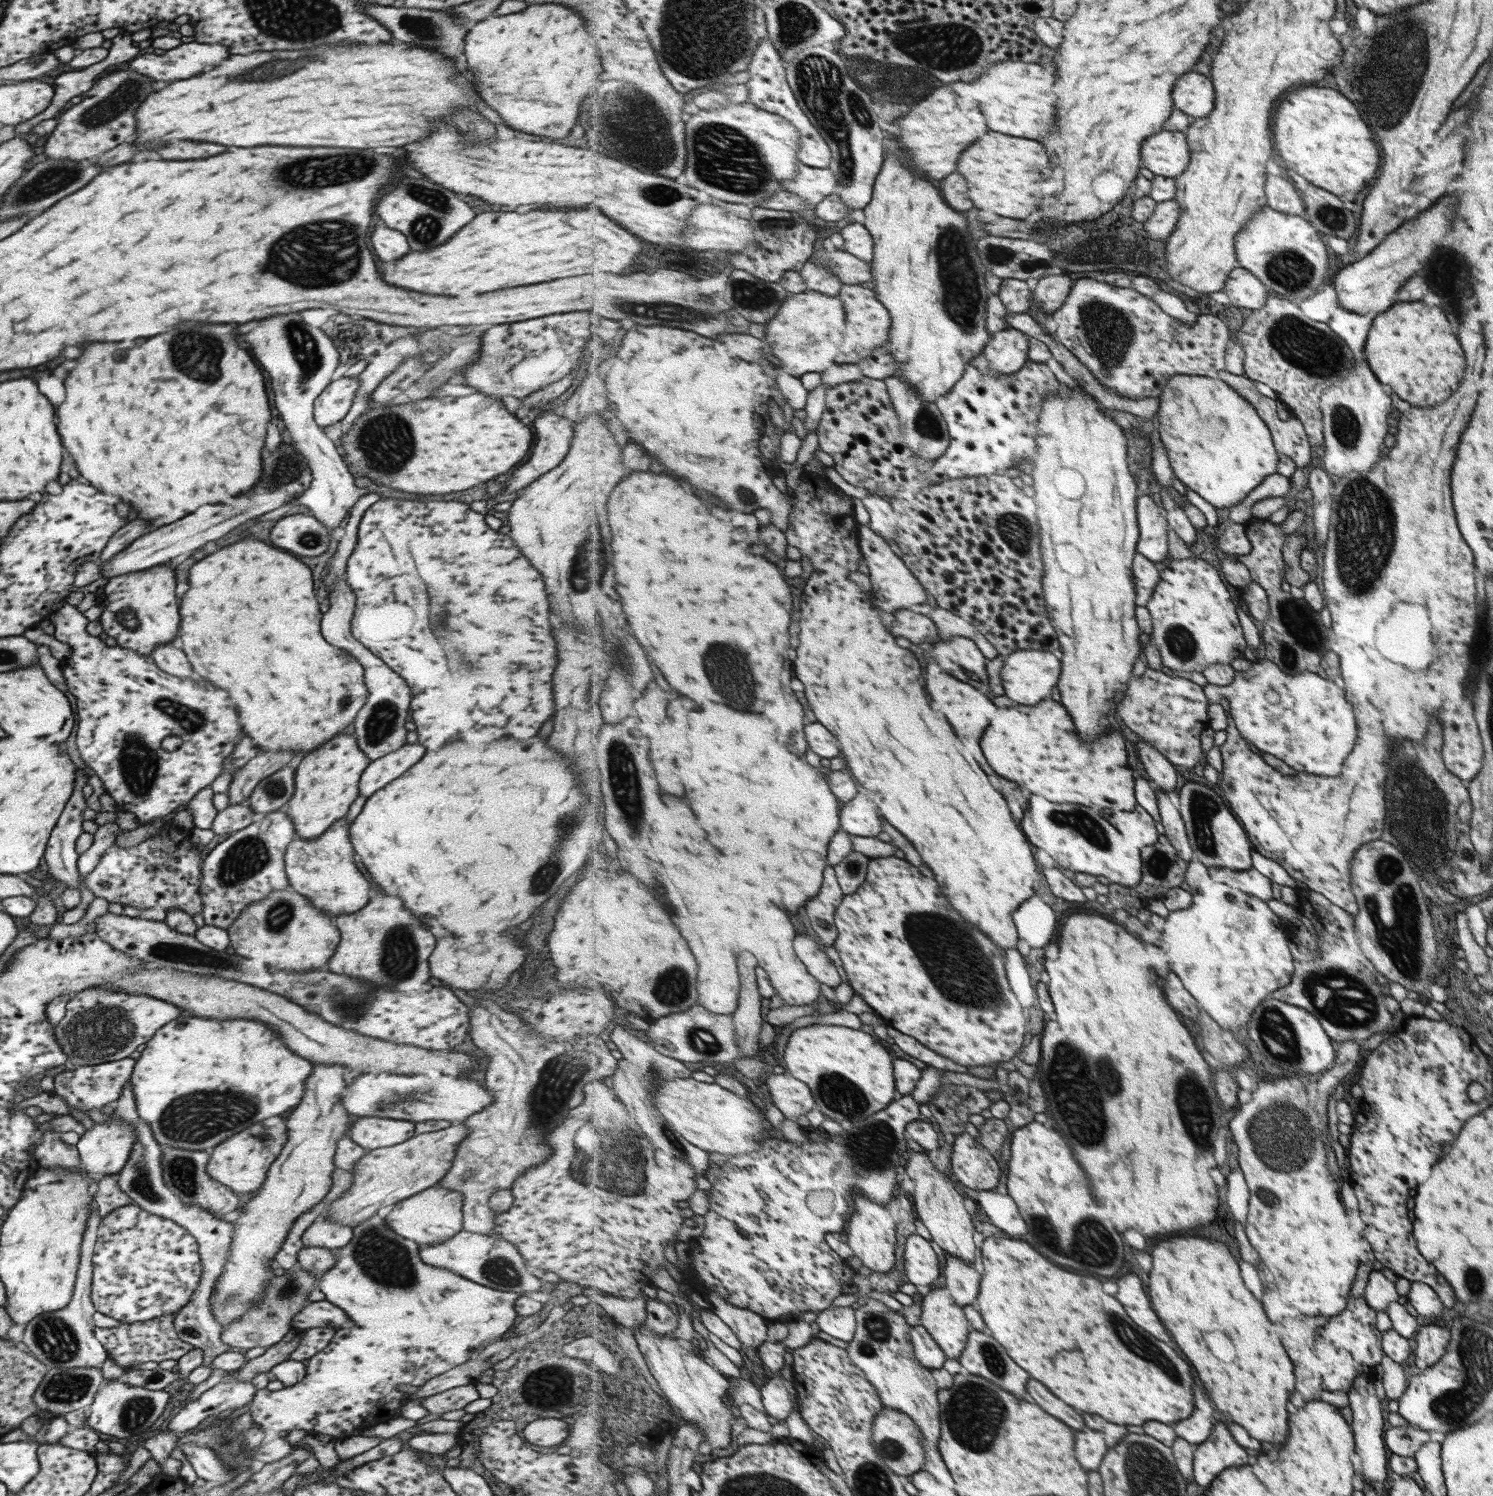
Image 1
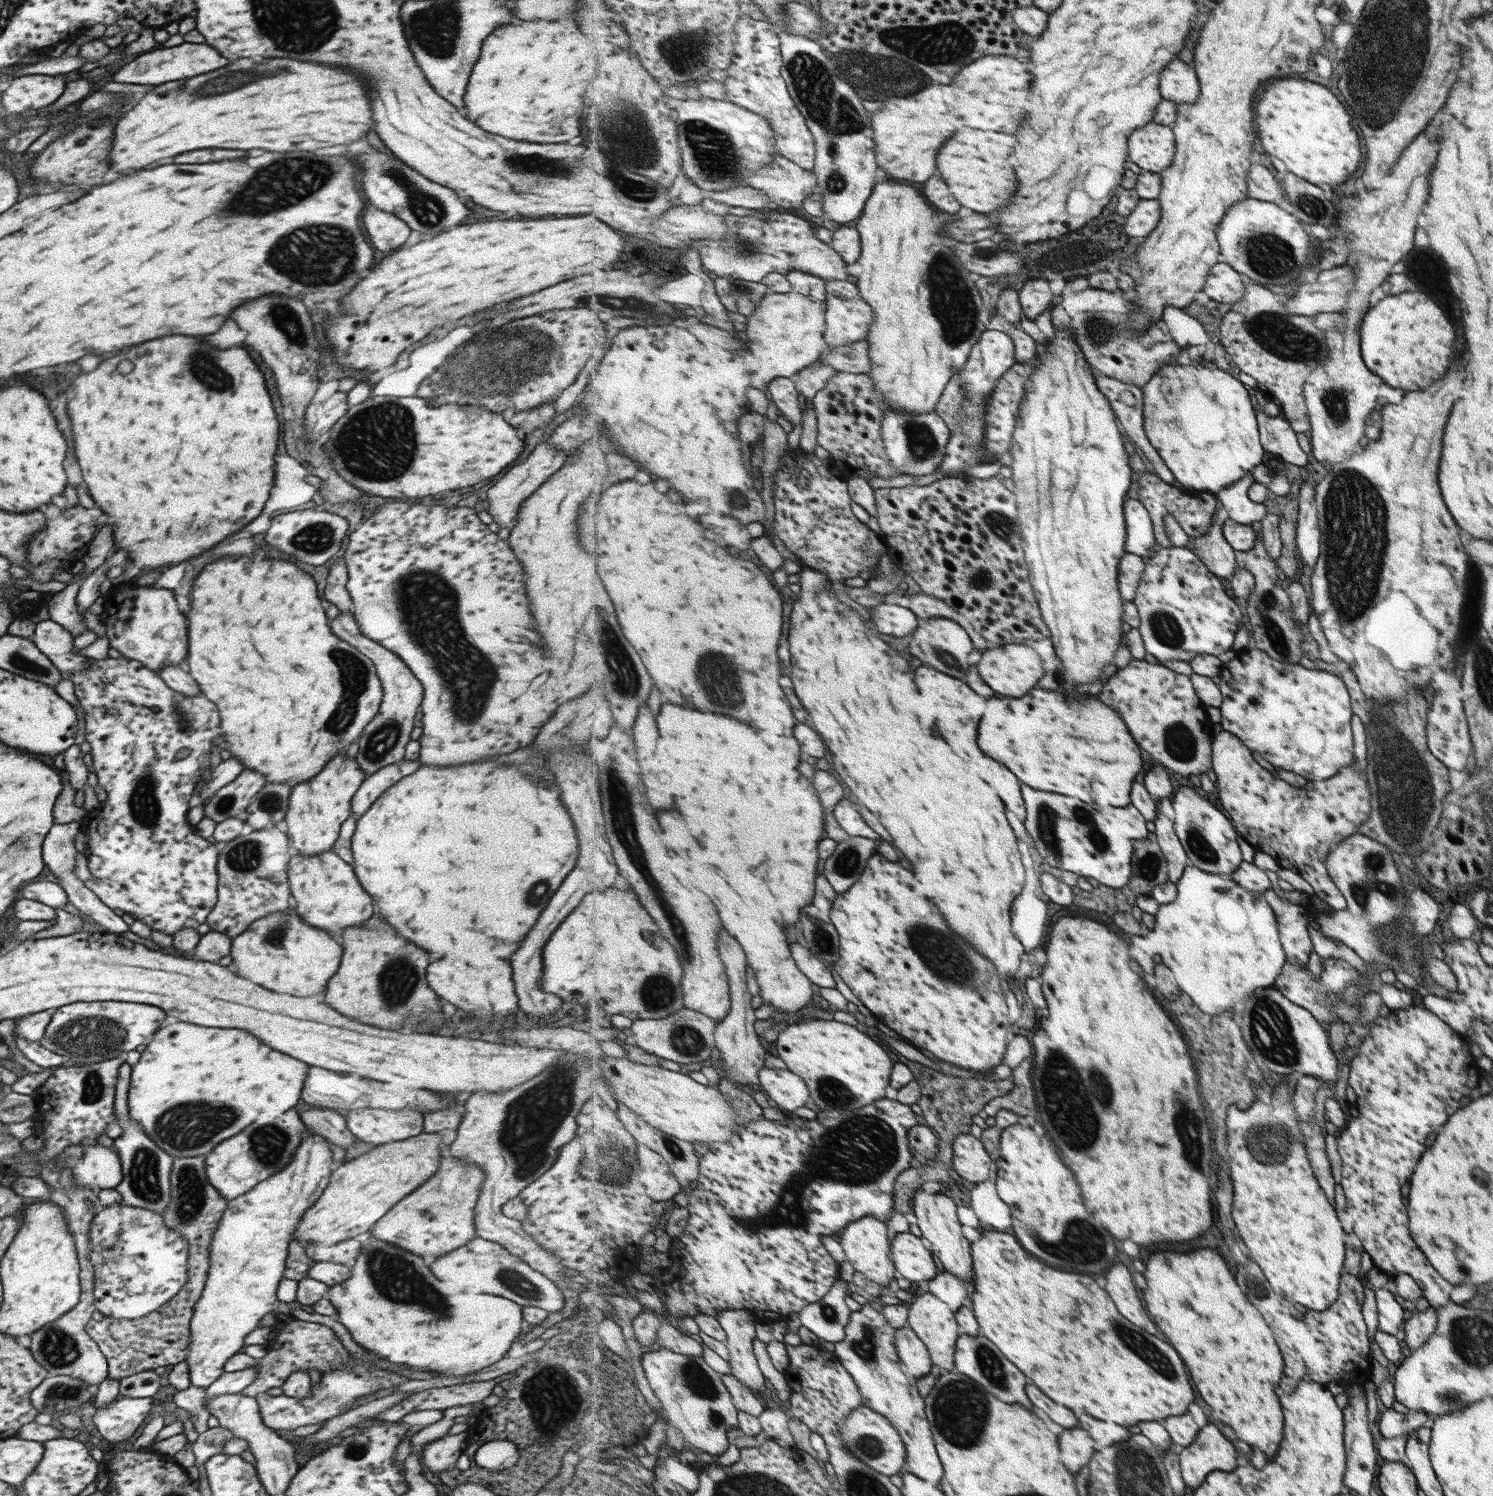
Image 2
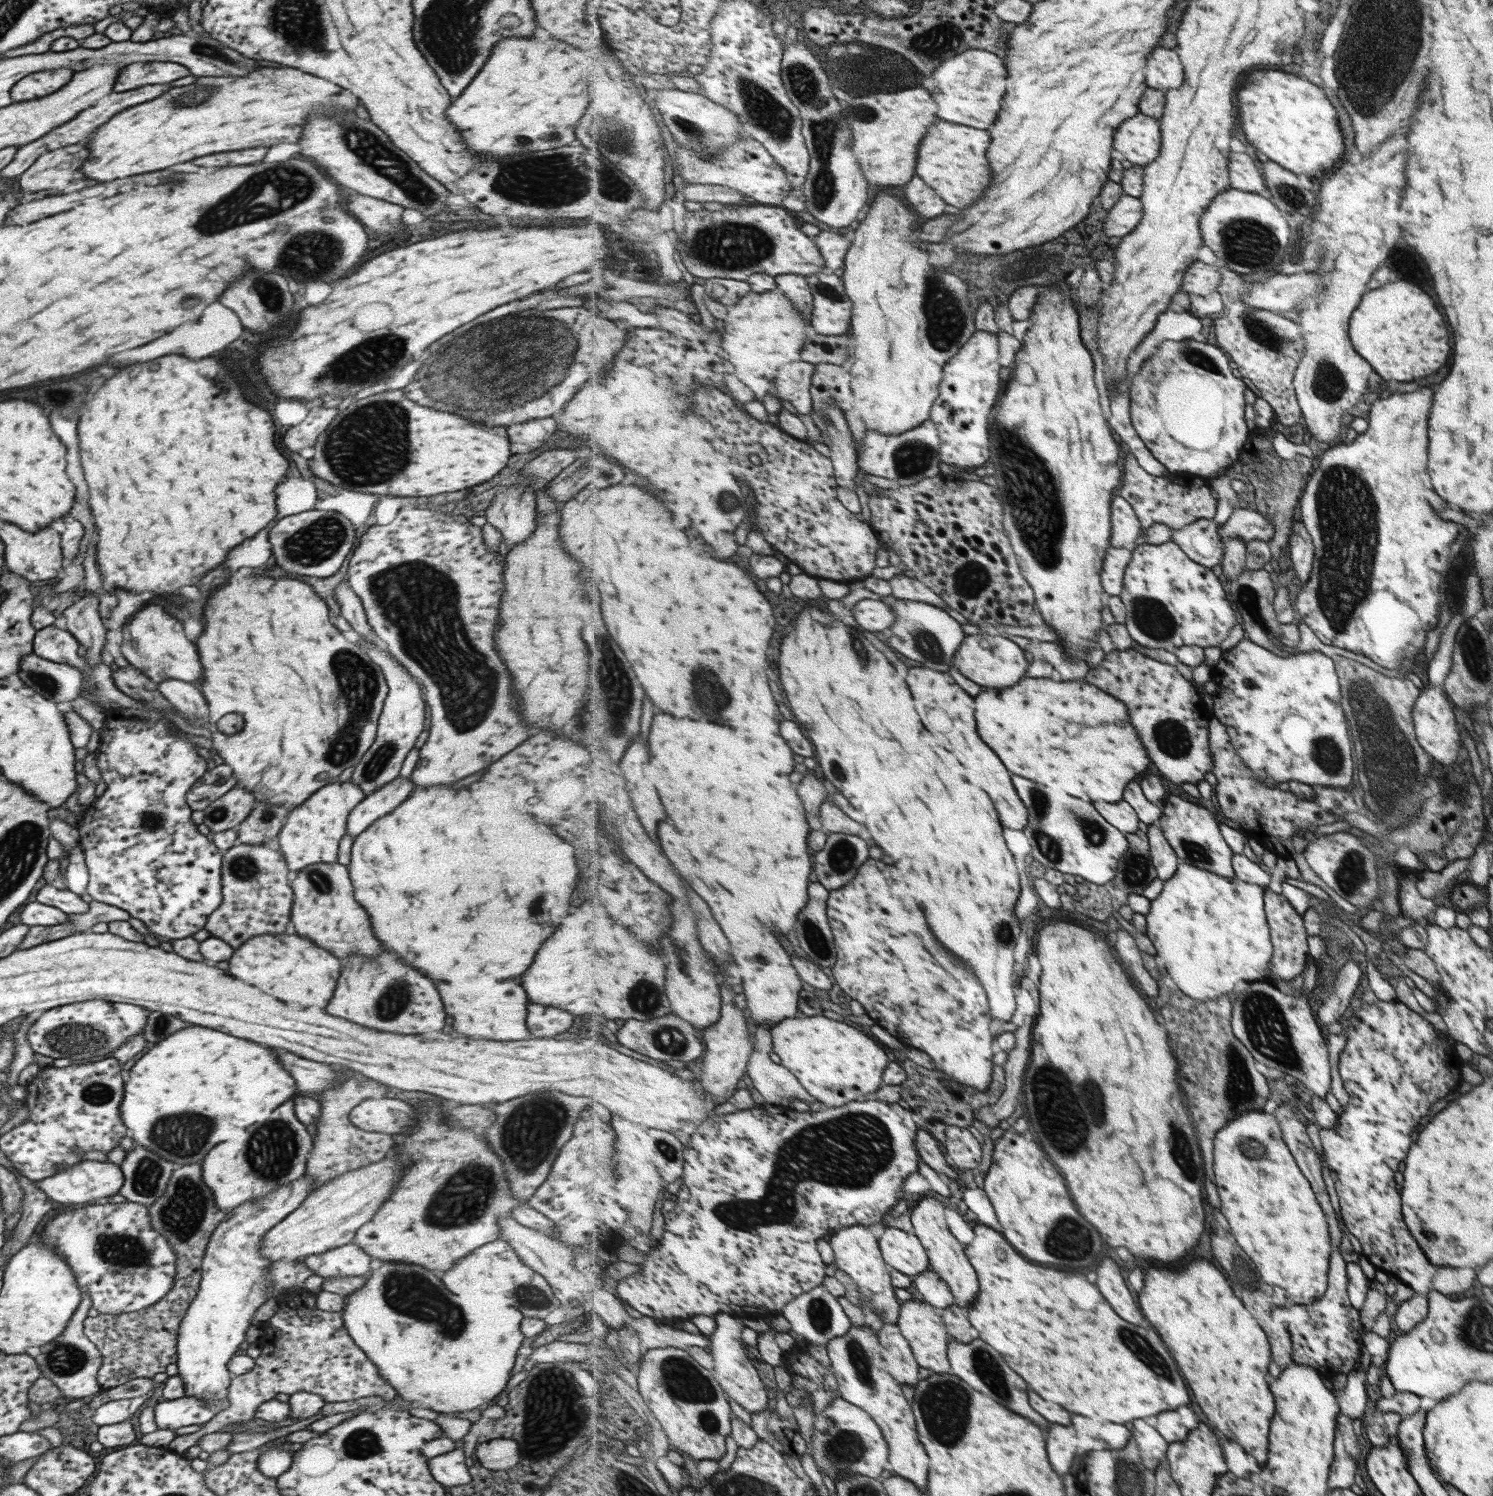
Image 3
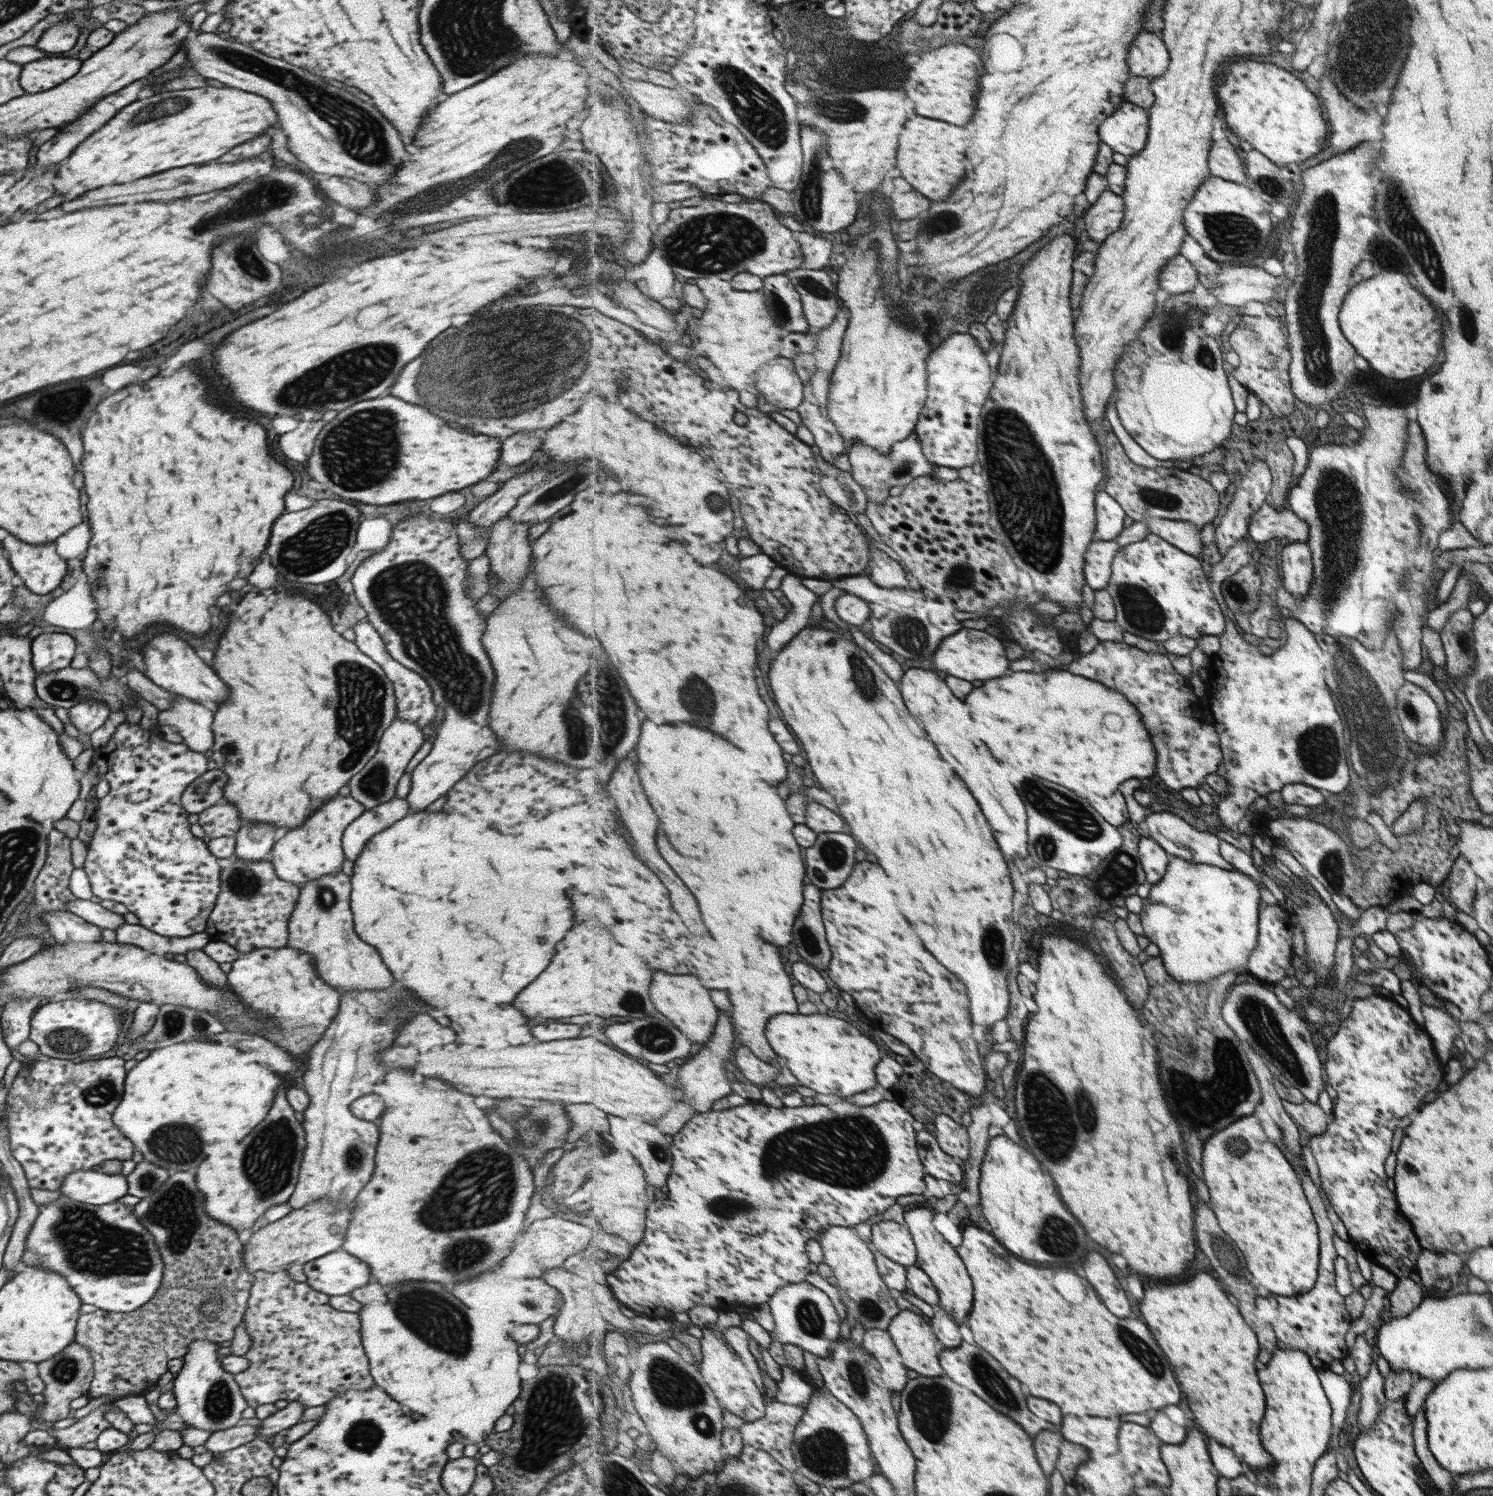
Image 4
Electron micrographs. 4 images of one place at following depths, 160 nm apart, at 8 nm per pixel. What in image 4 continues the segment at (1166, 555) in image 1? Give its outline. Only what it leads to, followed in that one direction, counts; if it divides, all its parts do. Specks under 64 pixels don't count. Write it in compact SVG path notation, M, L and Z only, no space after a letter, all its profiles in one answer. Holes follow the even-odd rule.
M1107 491L1098 494L1097 502L1098 525L1095 529L1094 540L1115 541L1125 531L1125 518L1128 514L1121 503Z

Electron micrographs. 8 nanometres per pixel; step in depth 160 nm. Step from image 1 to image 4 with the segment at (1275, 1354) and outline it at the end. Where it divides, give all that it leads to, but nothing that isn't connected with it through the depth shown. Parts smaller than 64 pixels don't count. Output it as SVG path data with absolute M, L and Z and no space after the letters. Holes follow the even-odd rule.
M1199 1272L1179 1284L1151 1282L1141 1302L1141 1312L1145 1322L1153 1326L1161 1348L1169 1354L1177 1378L1185 1386L1189 1408L1195 1412L1199 1426L1209 1434L1209 1439L1229 1446L1253 1472L1270 1469L1273 1459L1259 1444L1259 1422L1265 1410L1263 1390L1259 1388L1253 1366L1259 1344L1253 1328L1229 1300L1219 1280L1207 1272Z

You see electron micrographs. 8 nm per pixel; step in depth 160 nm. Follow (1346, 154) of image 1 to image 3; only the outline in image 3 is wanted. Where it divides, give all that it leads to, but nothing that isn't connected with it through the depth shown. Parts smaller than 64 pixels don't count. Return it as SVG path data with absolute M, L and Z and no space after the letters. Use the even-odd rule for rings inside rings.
M1254 70L1253 74L1245 79L1238 99L1241 107L1242 129L1246 138L1255 150L1265 154L1269 160L1277 163L1281 168L1297 174L1297 176L1299 174L1301 176L1319 176L1323 172L1333 170L1333 166L1337 164L1335 160L1341 158L1345 144L1343 144L1343 136L1337 126L1337 118L1335 118L1337 112L1327 102L1323 90L1317 88L1315 84L1285 72Z

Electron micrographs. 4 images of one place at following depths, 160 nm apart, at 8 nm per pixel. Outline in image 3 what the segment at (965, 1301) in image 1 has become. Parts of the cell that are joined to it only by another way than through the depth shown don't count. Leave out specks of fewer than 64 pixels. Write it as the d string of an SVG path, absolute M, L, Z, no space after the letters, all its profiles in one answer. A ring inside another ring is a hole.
M934 1271L921 1273L919 1277L914 1278L916 1289L923 1298L943 1310L955 1303L956 1298L952 1293L950 1285L941 1279L941 1276Z

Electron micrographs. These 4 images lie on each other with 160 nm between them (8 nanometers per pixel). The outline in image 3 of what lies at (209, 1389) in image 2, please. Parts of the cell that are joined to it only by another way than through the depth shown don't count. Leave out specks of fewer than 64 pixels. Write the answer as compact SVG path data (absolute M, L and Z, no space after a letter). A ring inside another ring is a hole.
M189 1395L170 1401L156 1399L153 1403L154 1422L161 1430L204 1424L218 1412L225 1410L228 1404L227 1398L213 1399L201 1404L200 1398Z

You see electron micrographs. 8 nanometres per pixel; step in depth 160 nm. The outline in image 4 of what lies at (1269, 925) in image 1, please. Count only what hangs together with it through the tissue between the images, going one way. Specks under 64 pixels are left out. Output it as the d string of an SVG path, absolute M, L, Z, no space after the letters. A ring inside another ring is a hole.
M1175 856L1167 867L1167 874L1161 879L1161 882L1153 885L1150 895L1144 898L1144 909L1140 912L1140 920L1144 935L1160 949L1159 955L1164 960L1167 972L1175 980L1179 982L1210 982L1210 980L1214 980L1218 976L1224 976L1226 972L1232 970L1235 970L1238 974L1249 971L1249 959L1257 942L1257 908L1259 908L1259 890L1253 884L1253 877L1239 871L1224 870L1209 864L1193 863Z

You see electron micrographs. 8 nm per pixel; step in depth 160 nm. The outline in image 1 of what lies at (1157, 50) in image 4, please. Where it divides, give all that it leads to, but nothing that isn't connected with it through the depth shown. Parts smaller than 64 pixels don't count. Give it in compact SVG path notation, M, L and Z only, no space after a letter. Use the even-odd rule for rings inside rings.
M1185 74L1177 84L1175 108L1192 118L1205 118L1216 109L1216 86L1208 75Z

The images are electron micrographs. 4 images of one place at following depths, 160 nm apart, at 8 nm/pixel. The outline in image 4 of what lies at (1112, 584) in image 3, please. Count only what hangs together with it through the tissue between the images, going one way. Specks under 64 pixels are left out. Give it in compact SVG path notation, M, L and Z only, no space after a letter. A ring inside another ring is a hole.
M1117 541L1092 542L1088 554L1086 554L1086 579L1093 590L1107 589L1112 580L1114 560L1120 552L1120 544Z

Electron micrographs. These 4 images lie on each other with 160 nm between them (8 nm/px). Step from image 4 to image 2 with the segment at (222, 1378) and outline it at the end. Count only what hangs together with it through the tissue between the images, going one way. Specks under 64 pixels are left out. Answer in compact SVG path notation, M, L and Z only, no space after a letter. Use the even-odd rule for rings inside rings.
M304 1126L300 1143L292 1152L290 1161L280 1171L258 1182L240 1197L227 1201L217 1229L211 1235L207 1248L205 1283L188 1322L189 1345L185 1349L184 1361L189 1369L191 1386L205 1388L215 1381L224 1372L222 1368L225 1360L239 1353L245 1336L257 1329L259 1320L272 1310L290 1318L326 1325L333 1330L350 1356L395 1372L405 1379L427 1380L442 1375L441 1372L414 1371L387 1359L371 1357L353 1342L348 1330L334 1317L317 1314L310 1305L299 1304L295 1300L285 1304L276 1299L276 1290L283 1278L289 1237L299 1225L303 1212L313 1207L313 1203L321 1196L333 1171L332 1154L327 1144L328 1141L321 1135Z

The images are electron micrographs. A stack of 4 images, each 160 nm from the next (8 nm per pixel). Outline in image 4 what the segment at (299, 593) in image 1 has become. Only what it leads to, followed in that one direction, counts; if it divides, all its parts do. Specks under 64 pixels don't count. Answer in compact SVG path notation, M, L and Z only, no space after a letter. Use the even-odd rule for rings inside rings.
M247 592L239 598L239 602L231 604L229 610L229 622L223 630L221 638L217 640L217 648L213 654L211 668L219 676L219 680L229 688L229 696L225 702L218 704L212 713L211 732L213 732L213 746L208 755L211 756L215 769L223 770L228 776L225 787L223 787L223 801L233 803L237 807L239 816L245 823L250 822L271 822L277 828L293 828L300 825L306 816L309 816L323 800L337 796L338 790L349 782L353 774L361 770L363 766L375 756L379 738L383 731L396 714L394 701L394 690L392 682L386 677L383 669L370 658L367 658L353 641L345 640L339 633L331 629L327 611L313 604L311 600L295 594L253 594Z

